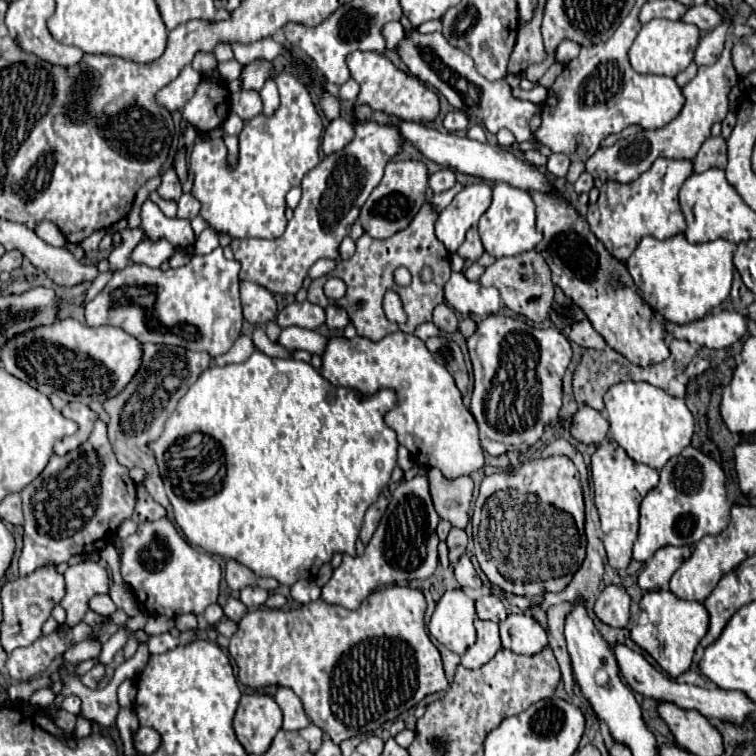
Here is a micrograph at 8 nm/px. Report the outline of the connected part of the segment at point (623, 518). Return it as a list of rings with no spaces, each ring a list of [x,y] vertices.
[[[617,441],[599,445],[591,457],[591,477],[595,491],[595,507],[601,519],[601,531],[605,533],[603,543],[609,557],[609,565],[615,569],[625,569],[631,561],[631,549],[637,539],[639,527],[639,505],[641,499],[659,483],[659,473],[643,463],[637,463],[621,451]]]

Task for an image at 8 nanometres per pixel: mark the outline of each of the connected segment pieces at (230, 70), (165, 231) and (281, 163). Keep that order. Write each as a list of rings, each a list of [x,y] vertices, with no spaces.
[[[231,59],[231,61],[227,61],[227,63],[219,63],[217,71],[219,71],[219,75],[229,83],[229,81],[233,81],[233,79],[237,79],[237,77],[241,75],[241,65],[239,65],[235,59]]]
[[[147,199],[141,205],[141,229],[149,239],[169,239],[175,247],[187,249],[193,245],[193,229],[187,219],[165,217],[161,209]]]
[[[291,73],[275,75],[275,83],[279,87],[281,105],[279,109],[267,117],[257,115],[255,119],[247,121],[243,131],[239,133],[239,157],[233,169],[227,167],[227,147],[223,139],[209,139],[197,141],[189,155],[189,173],[193,175],[193,197],[201,203],[201,217],[217,231],[229,233],[231,237],[263,237],[263,239],[277,239],[283,235],[287,227],[285,219],[285,195],[295,185],[301,185],[305,173],[319,165],[319,143],[323,133],[323,119],[311,99],[311,93],[305,85],[301,85]]]

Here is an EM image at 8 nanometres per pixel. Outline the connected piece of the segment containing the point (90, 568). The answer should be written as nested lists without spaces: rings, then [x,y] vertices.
[[[81,561],[65,571],[67,593],[61,601],[63,609],[67,611],[65,625],[77,625],[89,609],[89,599],[97,593],[109,591],[109,575],[105,567],[95,561]]]

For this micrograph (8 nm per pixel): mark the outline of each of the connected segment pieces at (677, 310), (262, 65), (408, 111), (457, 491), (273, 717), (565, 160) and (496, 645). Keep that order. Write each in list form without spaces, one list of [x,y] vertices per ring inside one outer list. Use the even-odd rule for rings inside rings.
[[[683,235],[665,241],[643,237],[635,253],[627,259],[627,269],[637,283],[641,297],[653,311],[671,323],[687,325],[703,319],[729,297],[735,249],[737,245],[725,239],[693,245]]]
[[[255,61],[251,65],[243,67],[243,89],[255,89],[259,91],[265,83],[265,79],[273,77],[273,65],[269,61]]]
[[[353,51],[347,59],[351,77],[361,85],[359,97],[355,103],[369,103],[377,111],[389,111],[391,115],[397,115],[399,119],[413,119],[417,123],[433,121],[439,113],[439,99],[433,91],[429,91],[425,85],[421,85],[415,77],[405,75],[399,71],[391,59],[385,55],[377,55],[371,51]]]
[[[429,469],[429,493],[435,505],[435,511],[441,519],[447,519],[451,525],[465,529],[469,521],[469,507],[473,495],[471,477],[463,475],[457,479],[445,479],[441,471]]]
[[[243,695],[235,713],[235,735],[247,753],[263,755],[273,741],[273,735],[281,729],[283,713],[273,697],[267,695]]]
[[[551,155],[549,161],[547,161],[547,171],[553,173],[555,177],[565,177],[567,175],[567,169],[569,169],[569,157],[567,155]]]
[[[475,619],[475,627],[477,627],[477,641],[473,647],[467,649],[467,653],[463,655],[463,663],[461,663],[467,669],[479,669],[501,649],[497,623]]]

